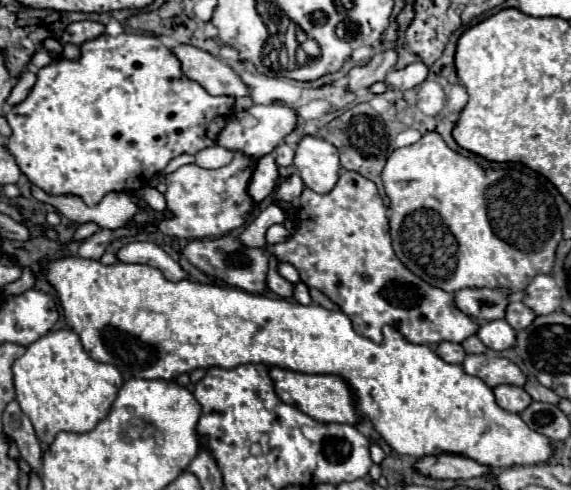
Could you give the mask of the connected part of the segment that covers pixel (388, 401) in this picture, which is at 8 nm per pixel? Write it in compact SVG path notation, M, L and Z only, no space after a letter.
M69 257L69 259L61 259L61 261L49 261L47 271L45 271L47 279L53 283L57 295L59 295L59 303L63 307L65 319L69 323L69 327L79 333L81 343L85 347L85 351L101 363L111 363L115 365L123 375L125 381L131 377L139 377L139 379L165 379L171 381L175 377L179 377L181 373L191 373L193 369L201 367L201 369L209 369L209 367L237 367L243 363L263 363L269 367L279 367L279 369L291 369L295 373L331 373L331 375L341 375L343 379L349 381L355 397L357 397L357 409L375 425L375 429L381 433L381 437L399 453L399 455L409 455L415 459L427 457L427 455L443 455L443 453L451 453L451 455L463 455L469 459L475 459L477 463L495 467L495 469L503 469L503 467L513 467L513 465L539 465L539 463L549 463L551 457L555 455L555 447L551 443L551 439L547 435L541 435L533 429L529 429L529 425L515 413L509 413L505 409L501 409L495 403L493 391L479 379L479 377L471 377L463 371L461 365L451 365L445 363L443 359L439 359L435 355L433 349L429 349L427 345L413 345L409 341L403 339L403 335L399 335L393 327L383 327L383 343L377 345L367 337L361 337L359 333L353 331L351 321L347 315L343 315L341 311L327 311L315 303L311 305L299 305L295 301L287 301L287 299L271 299L265 295L253 295L241 289L227 289L227 287L215 287L215 285L203 285L197 281L167 281L159 271L155 271L153 267L147 265L125 265L125 263L115 263L115 265L103 265L99 261L91 261L91 259L81 259L81 257Z

